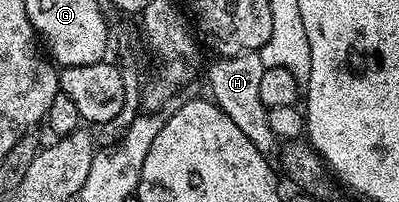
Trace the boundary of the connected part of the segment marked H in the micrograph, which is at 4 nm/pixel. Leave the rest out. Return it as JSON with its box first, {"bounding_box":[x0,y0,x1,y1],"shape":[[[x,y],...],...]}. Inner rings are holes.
{"bounding_box":[209,51,276,156],"shape":[[[249,51],[243,55],[218,57],[213,61],[215,63],[210,67],[209,98],[218,104],[220,110],[228,113],[228,117],[232,117],[236,129],[240,129],[240,133],[244,133],[244,137],[248,137],[248,141],[252,141],[252,145],[256,145],[262,155],[273,156],[276,140],[268,125],[268,108],[260,97],[260,81],[267,69],[262,63],[261,54]]]}

